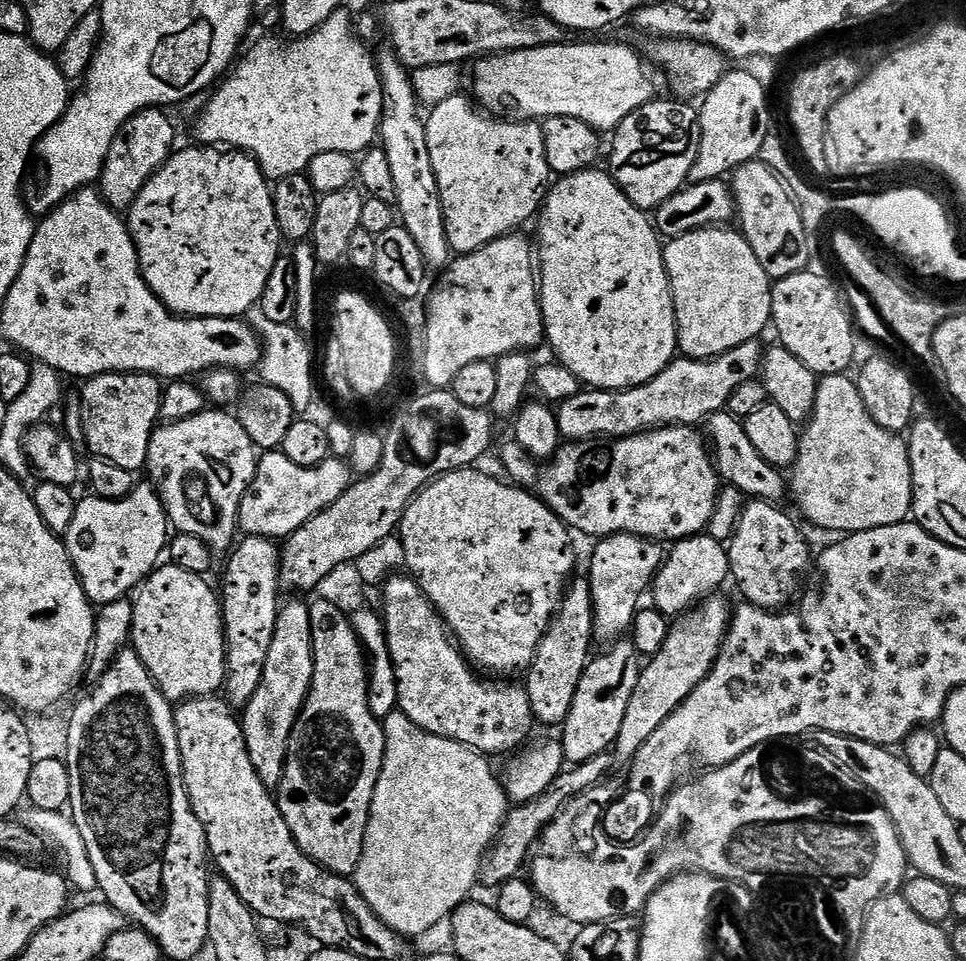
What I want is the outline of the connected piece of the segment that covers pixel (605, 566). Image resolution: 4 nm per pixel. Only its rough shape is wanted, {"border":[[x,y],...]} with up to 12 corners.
{"border":[[620,532],[595,541],[593,641],[629,635],[666,552]]}

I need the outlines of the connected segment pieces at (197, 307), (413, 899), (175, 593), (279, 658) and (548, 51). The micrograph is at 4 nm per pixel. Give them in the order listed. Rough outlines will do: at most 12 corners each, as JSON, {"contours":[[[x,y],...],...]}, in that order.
{"contours":[[[181,147],[126,213],[178,316],[255,309],[282,237],[247,152]],[[399,710],[354,873],[405,938],[471,897],[508,817],[489,757]],[[168,562],[140,585],[131,647],[173,702],[224,687],[222,600]],[[281,607],[242,709],[258,778],[279,789],[314,674],[312,614]],[[628,45],[477,59],[497,117],[578,118],[612,134],[657,95]]]}

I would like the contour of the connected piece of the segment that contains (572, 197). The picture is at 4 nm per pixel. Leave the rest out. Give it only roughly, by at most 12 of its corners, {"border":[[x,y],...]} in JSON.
{"border":[[607,171],[538,213],[547,347],[601,392],[677,359],[649,213]]}

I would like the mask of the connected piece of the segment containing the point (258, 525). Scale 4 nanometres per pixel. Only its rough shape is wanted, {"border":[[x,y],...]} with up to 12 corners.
{"border":[[282,450],[259,457],[239,531],[283,541],[353,481],[328,457],[318,467]]}

